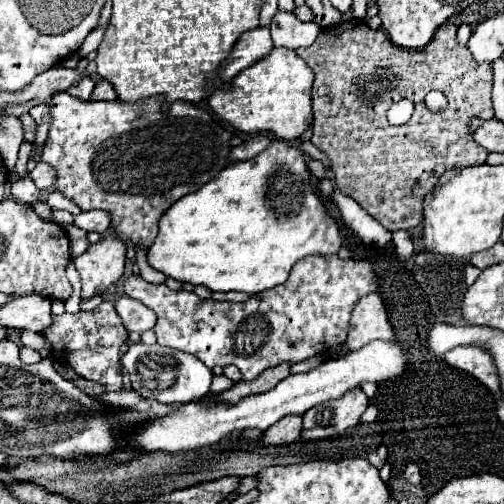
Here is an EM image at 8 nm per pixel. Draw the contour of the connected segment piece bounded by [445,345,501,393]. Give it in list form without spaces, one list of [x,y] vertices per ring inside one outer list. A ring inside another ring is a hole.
[[[465,345],[465,347],[453,347],[447,355],[445,361],[451,367],[457,367],[461,371],[467,371],[475,379],[479,379],[489,391],[499,393],[499,377],[497,369],[493,363],[493,357],[489,351],[477,345]]]

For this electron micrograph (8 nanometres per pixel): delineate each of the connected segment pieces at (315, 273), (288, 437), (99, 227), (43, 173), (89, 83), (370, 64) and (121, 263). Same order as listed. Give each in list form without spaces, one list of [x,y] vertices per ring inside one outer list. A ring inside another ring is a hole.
[[[313,255],[313,257],[305,257],[301,261],[297,261],[297,265],[293,265],[291,273],[289,273],[289,279],[265,293],[259,293],[259,295],[253,295],[249,301],[247,301],[247,307],[243,303],[231,303],[231,301],[213,301],[213,299],[199,299],[195,293],[189,293],[189,291],[171,291],[167,285],[151,285],[147,283],[145,279],[141,277],[129,277],[125,281],[125,295],[135,299],[135,301],[141,301],[145,307],[153,309],[155,315],[157,315],[157,325],[155,325],[155,335],[157,335],[157,343],[159,345],[167,345],[167,347],[173,347],[173,349],[179,349],[179,351],[185,351],[185,353],[191,353],[191,355],[197,355],[209,369],[213,367],[225,367],[225,365],[235,365],[241,373],[243,373],[243,379],[249,381],[249,379],[255,379],[259,377],[259,373],[263,373],[265,369],[269,367],[275,367],[275,365],[281,365],[281,363],[299,363],[299,361],[305,361],[313,355],[319,355],[319,353],[325,353],[327,349],[335,347],[335,345],[341,345],[347,341],[347,331],[349,331],[349,319],[351,319],[351,311],[353,307],[357,305],[357,301],[369,293],[373,293],[375,289],[379,287],[377,283],[377,277],[375,277],[375,269],[371,267],[369,261],[353,261],[353,259],[341,259],[339,255]]]
[[[285,415],[281,421],[277,421],[265,431],[263,443],[265,445],[285,445],[285,443],[297,441],[303,429],[301,423],[303,423],[303,415]]]
[[[85,211],[75,217],[75,225],[85,231],[95,231],[103,235],[111,225],[111,215],[109,211]]]
[[[39,161],[35,165],[35,169],[29,173],[29,177],[35,181],[35,185],[41,189],[41,191],[49,191],[53,187],[53,181],[55,181],[55,167],[47,165],[45,161]]]
[[[83,77],[79,83],[71,85],[71,87],[67,89],[67,93],[73,95],[73,97],[79,97],[79,99],[83,99],[83,101],[89,101],[89,97],[91,97],[91,93],[93,93],[93,87],[95,87],[95,81],[89,79],[89,77]]]
[[[351,19],[351,21],[343,21],[343,23],[335,25],[335,27],[331,27],[331,35],[329,35],[329,31],[321,31],[319,37],[317,37],[317,41],[315,41],[311,47],[297,49],[297,55],[299,55],[299,57],[313,69],[313,73],[315,73],[315,83],[313,83],[313,117],[315,117],[315,121],[313,121],[313,137],[311,137],[311,143],[313,143],[317,149],[321,149],[321,151],[331,159],[331,163],[333,163],[331,173],[335,175],[335,185],[339,187],[339,191],[341,191],[343,195],[355,199],[371,217],[375,217],[377,221],[381,221],[381,225],[383,225],[385,229],[389,229],[389,231],[401,231],[401,229],[403,229],[403,231],[409,231],[409,229],[415,229],[417,225],[421,225],[421,221],[423,221],[423,197],[425,197],[425,193],[433,191],[435,181],[439,179],[441,173],[445,173],[445,169],[451,169],[451,167],[469,167],[469,165],[481,165],[481,163],[485,163],[489,151],[475,143],[473,133],[471,133],[471,121],[473,121],[473,119],[493,119],[493,117],[495,117],[495,115],[493,115],[493,105],[491,105],[493,67],[491,67],[489,61],[485,61],[485,63],[475,61],[473,55],[469,53],[467,45],[457,43],[457,25],[453,25],[453,23],[443,23],[443,25],[435,31],[433,39],[431,39],[423,49],[417,49],[417,51],[415,51],[415,49],[401,49],[401,47],[393,45],[393,41],[389,41],[389,35],[387,35],[383,29],[371,29],[363,19]],[[429,91],[441,91],[441,93],[445,93],[445,97],[449,99],[449,109],[445,109],[445,111],[441,111],[441,113],[437,113],[437,115],[431,113],[431,111],[425,107],[425,95],[427,95]],[[401,99],[413,101],[415,111],[413,111],[413,117],[411,117],[405,125],[393,127],[393,125],[389,125],[389,121],[387,121],[387,109],[389,109],[393,103],[401,101]]]
[[[107,233],[107,237],[101,237],[83,255],[73,259],[83,283],[83,299],[101,295],[115,281],[121,279],[125,267],[125,253],[127,245],[123,243],[123,239]]]

